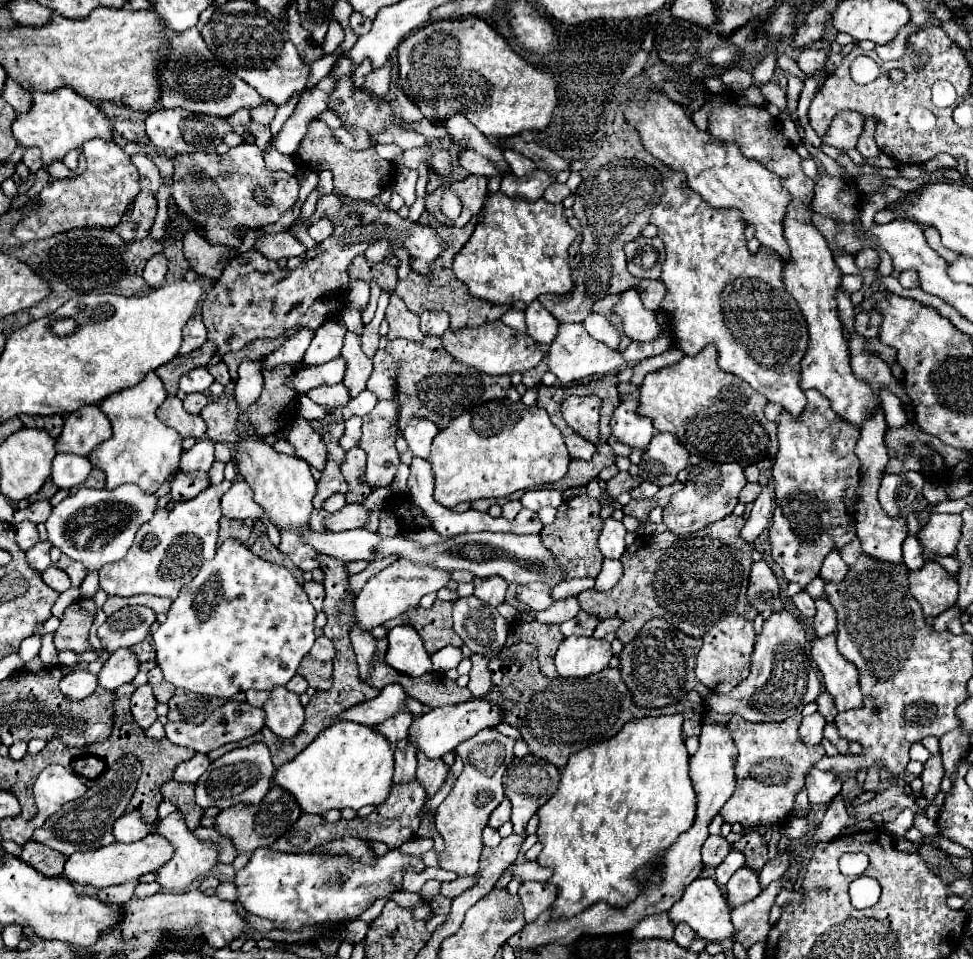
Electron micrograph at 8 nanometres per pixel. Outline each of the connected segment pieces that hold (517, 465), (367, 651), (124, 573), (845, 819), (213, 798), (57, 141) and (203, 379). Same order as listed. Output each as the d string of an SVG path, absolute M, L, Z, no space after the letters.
M496 399L478 409L456 417L446 429L442 429L432 443L428 457L434 471L434 499L444 507L456 507L462 501L476 501L484 497L506 497L520 489L530 489L546 483L560 481L566 471L570 457L562 441L562 433L552 425L548 413L538 407L526 407L522 401L512 403L508 399Z
M352 623L352 629L350 629L350 641L352 641L356 661L358 661L358 667L360 667L360 681L366 681L370 677L370 661L376 653L378 641L370 633L358 633L358 629L354 629L354 623Z
M230 481L210 485L190 501L176 503L170 511L158 509L150 521L146 521L134 539L134 545L128 549L128 555L122 561L104 565L100 573L100 587L108 595L132 597L140 593L176 599L182 585L190 583L200 565L214 557L218 541L218 519L220 497L230 489Z
M836 795L834 801L830 803L822 823L818 825L818 831L814 833L814 841L830 841L836 839L840 835L840 831L844 827L848 827L852 823L852 817L846 813L846 805L844 805L844 795Z
M252 743L244 749L234 749L220 759L210 763L210 769L196 783L196 805L206 809L216 805L226 809L232 805L258 805L270 789L270 779L274 775L274 763L270 751L264 743Z
M60 87L50 93L40 93L30 89L32 93L32 107L28 113L18 113L12 121L14 139L24 147L38 147L42 151L44 165L52 161L60 161L70 149L80 147L84 141L102 137L112 139L112 125L108 117L88 99L72 91L70 87Z
M198 367L198 369L192 369L190 373L186 373L182 379L180 379L180 389L184 393L206 393L208 387L214 383L214 377L208 373L206 367Z

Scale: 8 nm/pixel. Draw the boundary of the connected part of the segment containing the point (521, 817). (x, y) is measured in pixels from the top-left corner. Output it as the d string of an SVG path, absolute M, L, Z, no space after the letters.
M528 753L526 757L514 759L510 763L510 769L504 775L504 791L512 803L512 823L514 823L516 835L524 833L526 823L538 811L538 807L544 805L558 791L558 783L560 783L560 771L554 765L550 765L548 761L538 759L536 755Z

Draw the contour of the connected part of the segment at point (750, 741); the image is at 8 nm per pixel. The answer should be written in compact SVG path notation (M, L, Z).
M800 713L782 723L746 723L740 717L730 719L730 731L740 749L736 763L736 791L720 809L726 823L740 823L742 827L774 827L788 821L792 815L796 791L804 787L806 773L824 757L822 745L804 745L798 739Z

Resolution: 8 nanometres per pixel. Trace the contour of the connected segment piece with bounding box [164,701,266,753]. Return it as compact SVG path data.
M228 701L220 709L216 709L208 717L208 721L204 721L200 725L196 725L196 723L166 723L164 729L166 729L166 737L174 745L190 747L196 753L208 753L212 749L218 749L218 747L226 745L226 743L234 743L234 741L240 741L244 737L250 737L250 735L258 733L264 725L266 725L266 713L264 713L264 709L252 707L246 701L242 701L242 703L240 701Z

